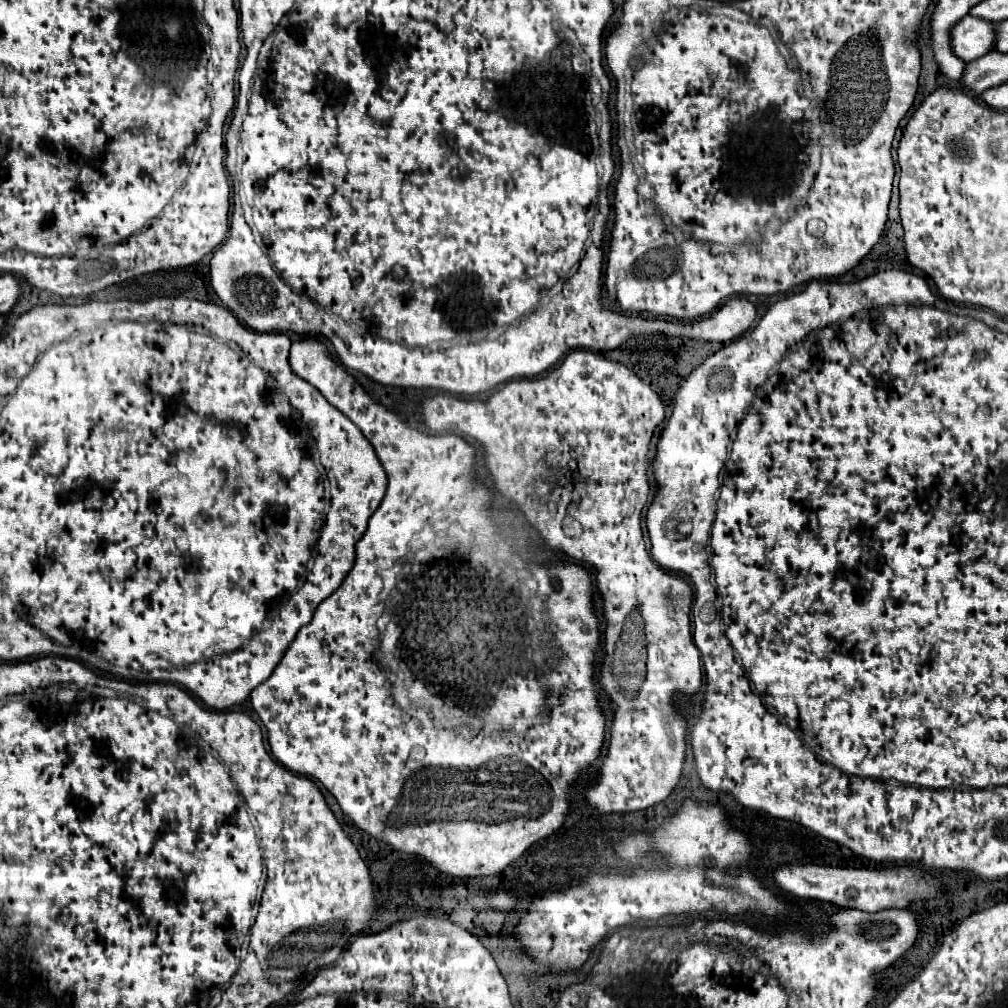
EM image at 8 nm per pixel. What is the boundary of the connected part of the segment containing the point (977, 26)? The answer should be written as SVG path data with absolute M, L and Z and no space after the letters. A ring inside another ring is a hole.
M973 16L959 20L949 32L949 44L953 46L953 52L957 52L957 56L967 62L987 54L993 48L993 40L995 24L977 20Z

